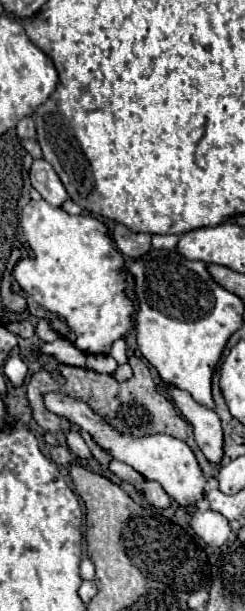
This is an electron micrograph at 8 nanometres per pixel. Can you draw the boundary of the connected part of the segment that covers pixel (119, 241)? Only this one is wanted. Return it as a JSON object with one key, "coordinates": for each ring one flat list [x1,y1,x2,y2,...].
{"coordinates":[[113,225,111,229,111,237,113,243,117,247,117,251,125,257,141,257,151,249,151,235,147,233,131,233,125,225]]}

